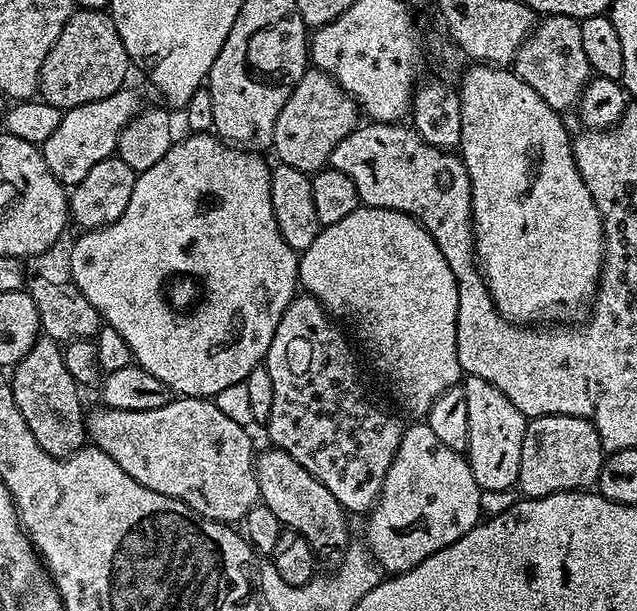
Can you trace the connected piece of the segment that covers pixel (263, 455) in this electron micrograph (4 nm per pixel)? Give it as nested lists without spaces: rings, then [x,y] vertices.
[[[274,446],[268,447],[268,452],[260,451],[255,457],[255,473],[257,474],[257,486],[259,487],[259,500],[273,514],[277,514],[279,521],[283,523],[284,529],[301,534],[309,542],[309,546],[320,557],[331,556],[334,552],[342,553],[348,547],[347,540],[347,519],[348,513],[301,466],[301,462],[293,462],[289,454],[285,454],[281,449]]]

